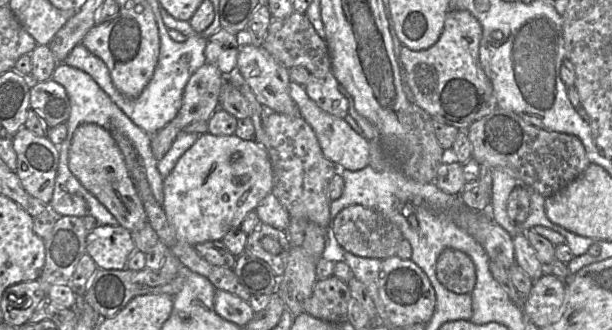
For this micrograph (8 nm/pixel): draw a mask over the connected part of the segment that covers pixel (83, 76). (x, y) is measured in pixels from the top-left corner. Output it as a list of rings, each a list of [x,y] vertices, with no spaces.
[[[65,63],[56,65],[52,77],[54,81],[61,84],[67,93],[70,102],[70,116],[65,122],[67,126],[67,138],[72,139],[77,127],[83,123],[94,123],[108,131],[118,130],[122,132],[134,145],[145,169],[148,183],[155,200],[162,206],[163,179],[157,167],[158,160],[154,157],[151,149],[151,135],[140,129],[131,119],[110,99],[103,89],[94,81],[94,79],[86,72],[69,66]]]

